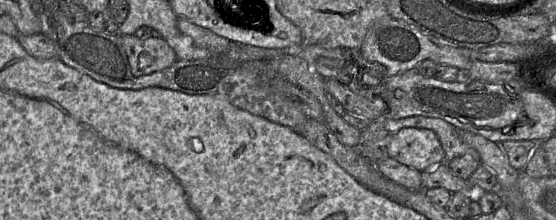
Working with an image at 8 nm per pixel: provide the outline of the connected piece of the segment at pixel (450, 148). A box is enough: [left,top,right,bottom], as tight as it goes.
[382,116,477,163]

